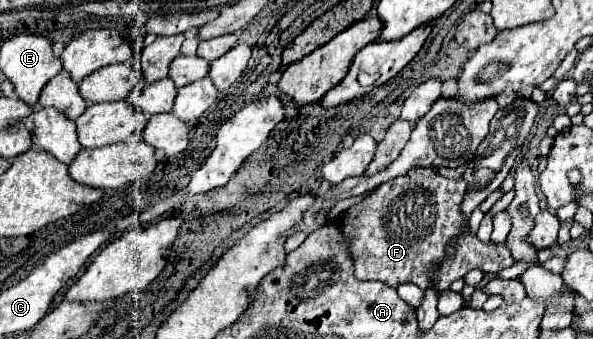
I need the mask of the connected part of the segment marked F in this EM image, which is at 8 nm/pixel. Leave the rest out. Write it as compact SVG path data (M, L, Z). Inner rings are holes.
M411 169L403 177L395 177L381 187L377 187L367 199L353 205L345 219L345 237L351 239L351 255L355 263L355 277L361 281L381 281L389 287L397 287L401 283L415 283L421 289L427 285L435 285L437 291L449 289L449 285L461 279L471 269L481 269L483 273L497 275L505 267L515 263L511 251L505 243L483 243L479 241L467 227L467 219L461 211L463 197L467 193L467 183L463 179L445 179L437 175L433 169ZM453 241L453 255L447 255L447 247Z

